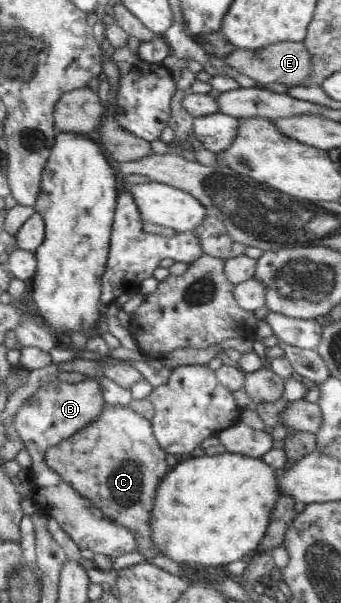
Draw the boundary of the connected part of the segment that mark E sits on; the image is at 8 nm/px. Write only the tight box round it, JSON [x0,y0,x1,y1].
[222,41,312,86]

